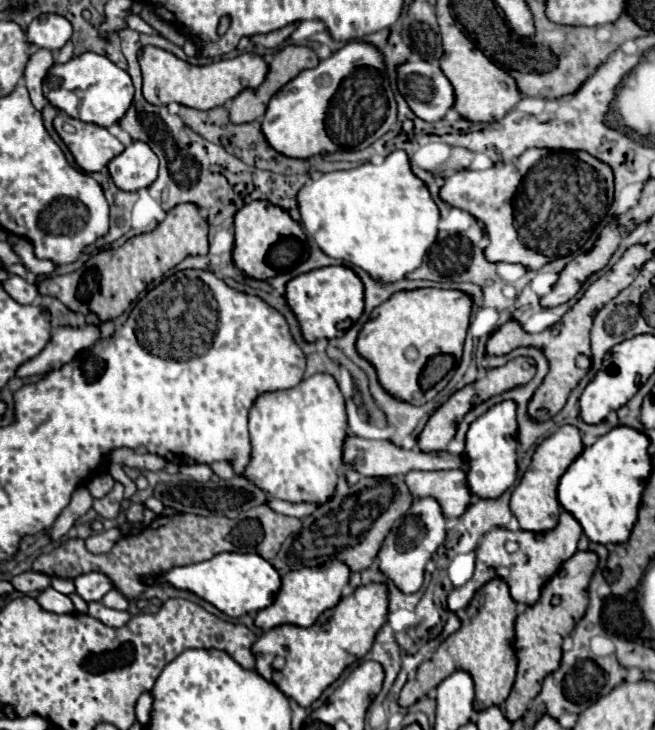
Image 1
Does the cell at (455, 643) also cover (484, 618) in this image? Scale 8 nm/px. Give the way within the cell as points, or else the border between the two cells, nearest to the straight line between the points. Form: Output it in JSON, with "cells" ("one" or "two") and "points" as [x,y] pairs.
{"cells":"one","points":[[457,639]]}

